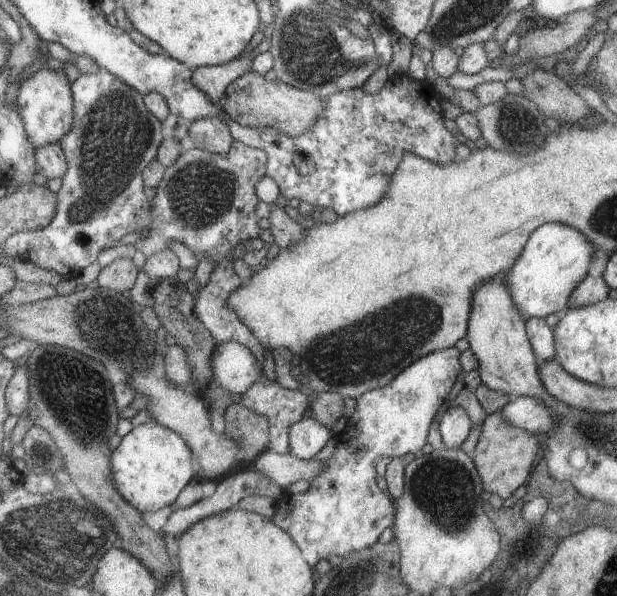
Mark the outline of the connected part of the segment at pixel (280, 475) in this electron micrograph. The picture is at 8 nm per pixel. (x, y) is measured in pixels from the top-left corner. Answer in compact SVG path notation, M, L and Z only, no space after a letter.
M265 451L251 463L249 469L263 475L269 481L273 481L273 485L285 489L301 479L311 483L311 479L315 479L321 473L321 463L315 459L303 461L303 459L295 457L293 453L279 455L279 453Z

